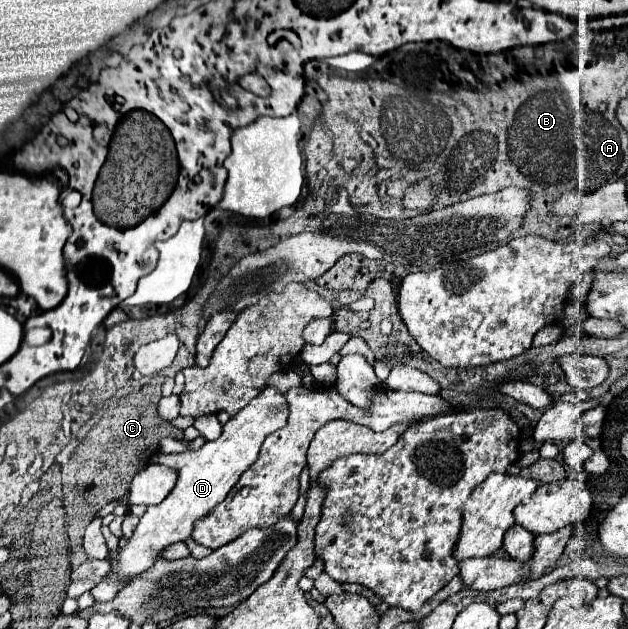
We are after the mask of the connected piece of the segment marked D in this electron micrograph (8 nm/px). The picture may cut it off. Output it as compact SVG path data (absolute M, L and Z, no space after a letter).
M266 388L254 400L250 400L250 404L246 404L234 418L230 418L224 424L218 440L206 442L200 450L154 456L152 462L170 466L178 472L178 482L162 504L148 506L146 514L140 518L126 546L120 548L114 558L108 558L110 562L108 574L90 590L94 600L108 602L116 598L126 584L130 584L136 576L154 566L156 558L160 558L160 552L164 548L188 540L192 536L194 524L200 518L208 516L228 496L232 486L238 482L240 474L258 458L264 438L274 430L282 428L286 424L286 418L288 418L288 404L284 402L284 394L276 392L274 388Z

